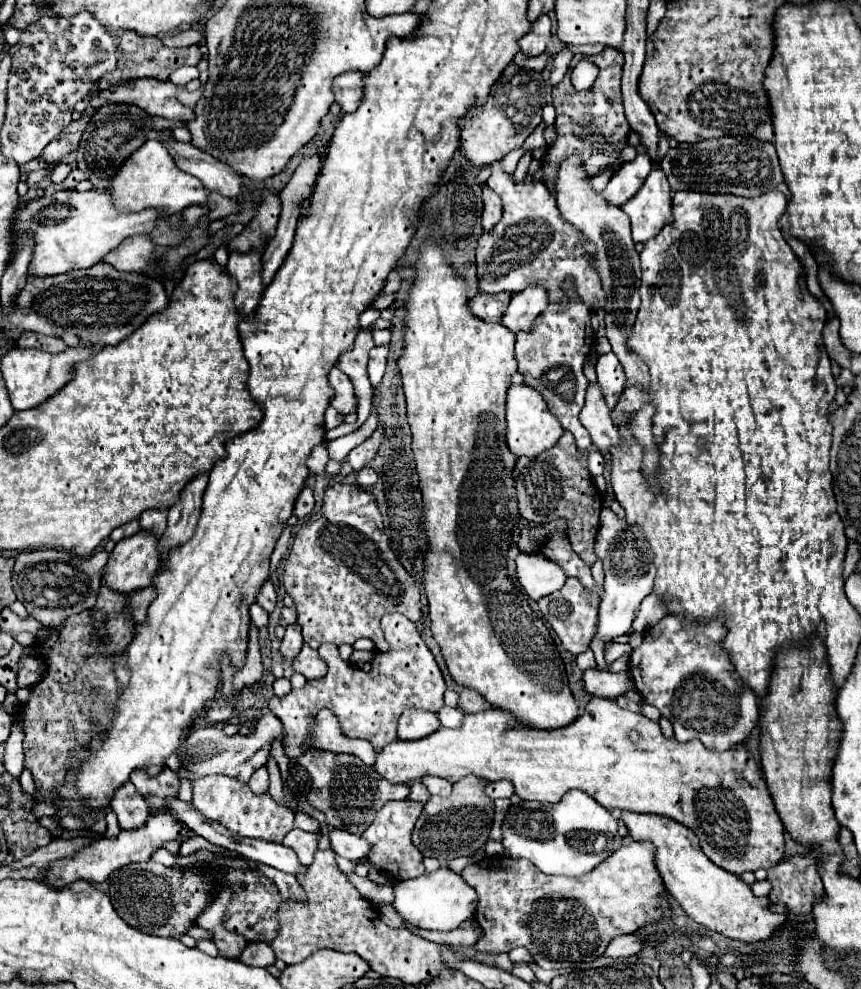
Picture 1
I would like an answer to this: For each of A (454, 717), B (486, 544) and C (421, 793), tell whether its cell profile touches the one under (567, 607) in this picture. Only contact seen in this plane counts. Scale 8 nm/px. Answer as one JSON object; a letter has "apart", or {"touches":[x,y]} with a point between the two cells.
{"A":"apart","B":{"touches":[541,616]},"C":"apart"}

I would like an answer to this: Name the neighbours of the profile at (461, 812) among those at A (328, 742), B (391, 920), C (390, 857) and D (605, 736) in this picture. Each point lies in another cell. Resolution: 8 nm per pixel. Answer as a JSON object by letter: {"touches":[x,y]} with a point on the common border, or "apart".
{"A":"apart","B":"apart","C":{"touches":[412,832]},"D":{"touches":[472,775]}}

